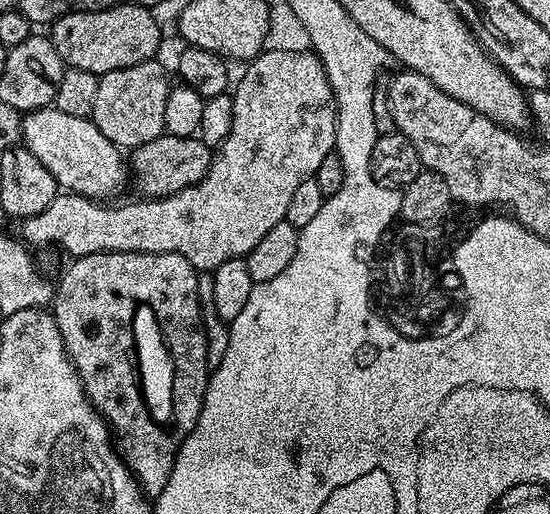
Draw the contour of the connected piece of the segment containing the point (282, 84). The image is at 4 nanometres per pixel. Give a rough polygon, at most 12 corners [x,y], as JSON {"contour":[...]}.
{"contour":[[269,50],[232,90],[207,175],[104,209],[68,191],[26,246],[244,257],[335,149],[312,51]]}

